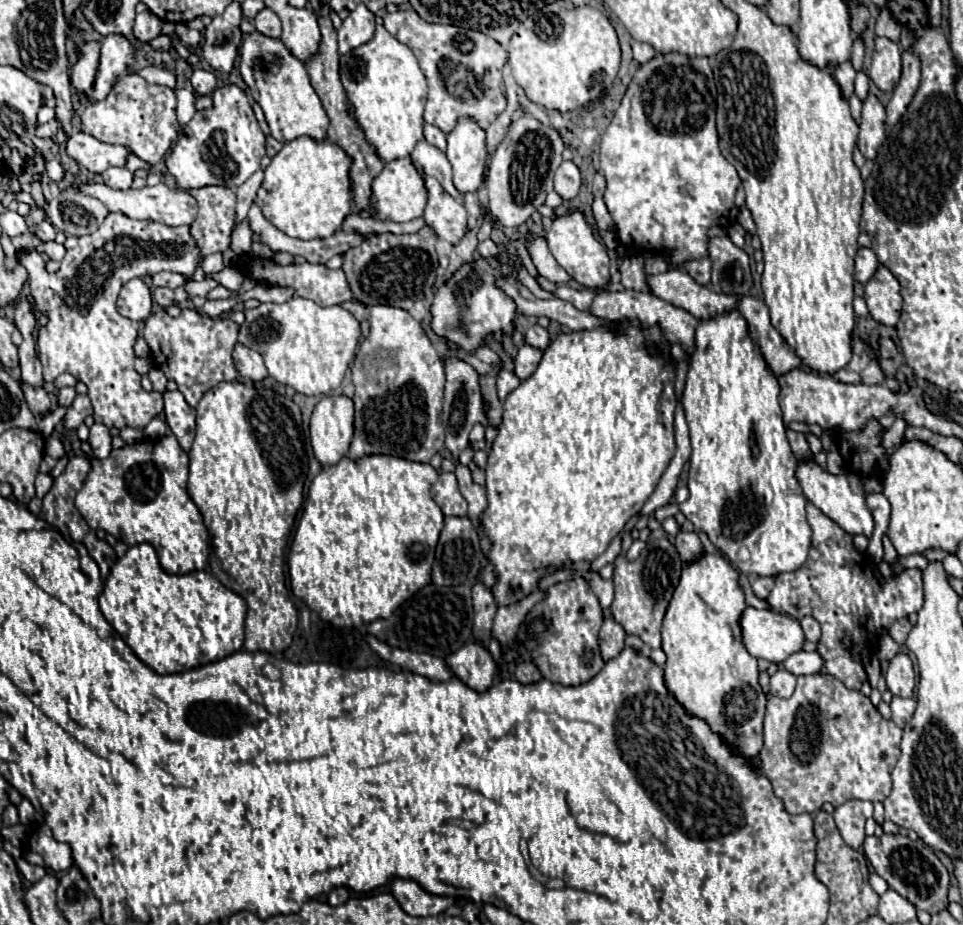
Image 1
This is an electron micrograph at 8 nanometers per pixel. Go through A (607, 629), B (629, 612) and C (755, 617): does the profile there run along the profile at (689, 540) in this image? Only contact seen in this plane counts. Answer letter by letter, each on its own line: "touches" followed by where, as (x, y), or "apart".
A: apart
B: touches (677, 551)
C: apart

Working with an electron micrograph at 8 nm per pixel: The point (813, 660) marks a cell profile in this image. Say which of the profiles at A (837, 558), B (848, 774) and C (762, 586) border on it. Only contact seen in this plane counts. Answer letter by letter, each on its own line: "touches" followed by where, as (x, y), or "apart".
A: touches (823, 658)
B: touches (809, 674)
C: apart

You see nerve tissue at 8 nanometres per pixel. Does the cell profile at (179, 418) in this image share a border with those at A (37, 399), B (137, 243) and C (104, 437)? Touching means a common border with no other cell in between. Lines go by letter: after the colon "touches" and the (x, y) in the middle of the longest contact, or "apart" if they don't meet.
A: apart
B: touches (163, 405)
C: apart

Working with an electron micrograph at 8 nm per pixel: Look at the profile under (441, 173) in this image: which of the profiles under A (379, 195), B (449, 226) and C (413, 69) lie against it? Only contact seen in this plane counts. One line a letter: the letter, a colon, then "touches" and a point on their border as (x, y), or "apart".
A: touches (417, 165)
B: touches (443, 187)
C: touches (414, 146)

